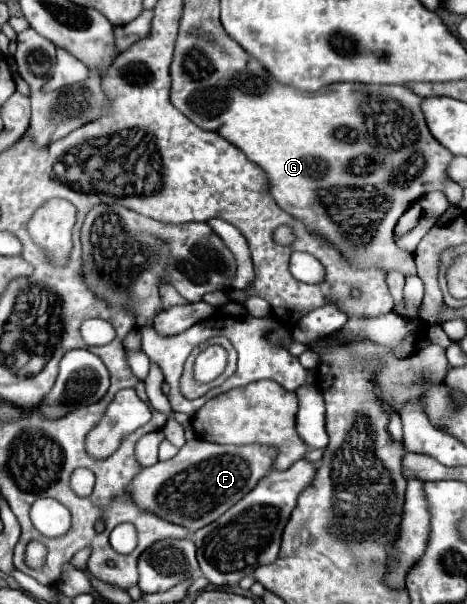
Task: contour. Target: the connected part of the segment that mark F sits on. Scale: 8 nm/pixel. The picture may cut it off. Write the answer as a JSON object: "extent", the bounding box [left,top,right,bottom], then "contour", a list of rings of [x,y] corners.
{"extent":[131,439,275,533],"contour":[[[203,439],[187,441],[169,461],[145,467],[131,483],[131,499],[171,523],[189,527],[191,533],[217,521],[231,505],[243,499],[271,469],[275,449],[261,445],[215,445]]]}

